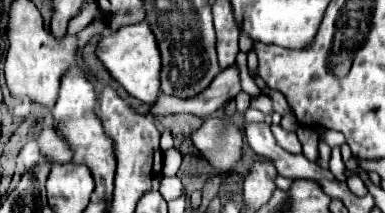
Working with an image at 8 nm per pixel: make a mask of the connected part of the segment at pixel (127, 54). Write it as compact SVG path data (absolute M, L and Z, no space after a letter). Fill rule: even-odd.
M139 22L135 26L123 26L117 32L111 32L101 38L97 46L97 56L103 60L113 78L135 98L143 102L155 102L159 96L159 74L161 74L161 52L157 46L157 38L151 32L149 24Z

